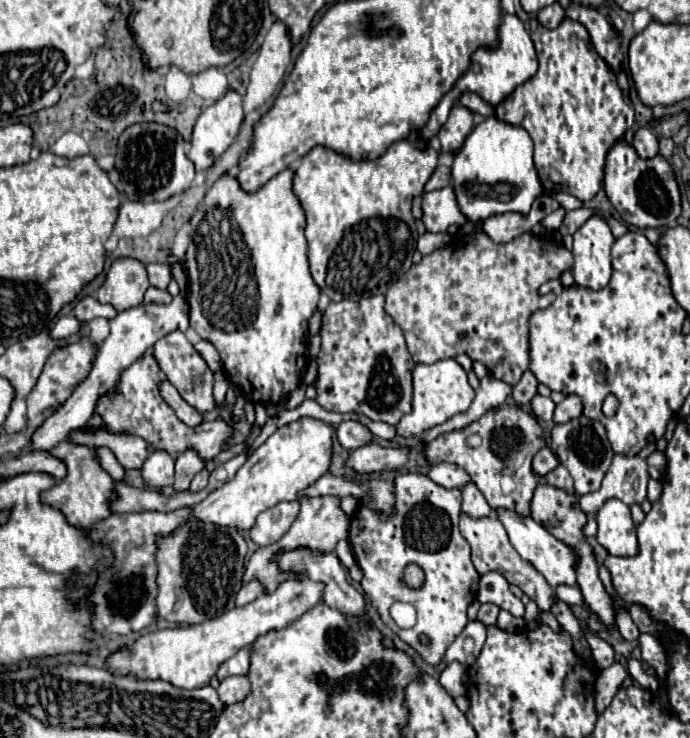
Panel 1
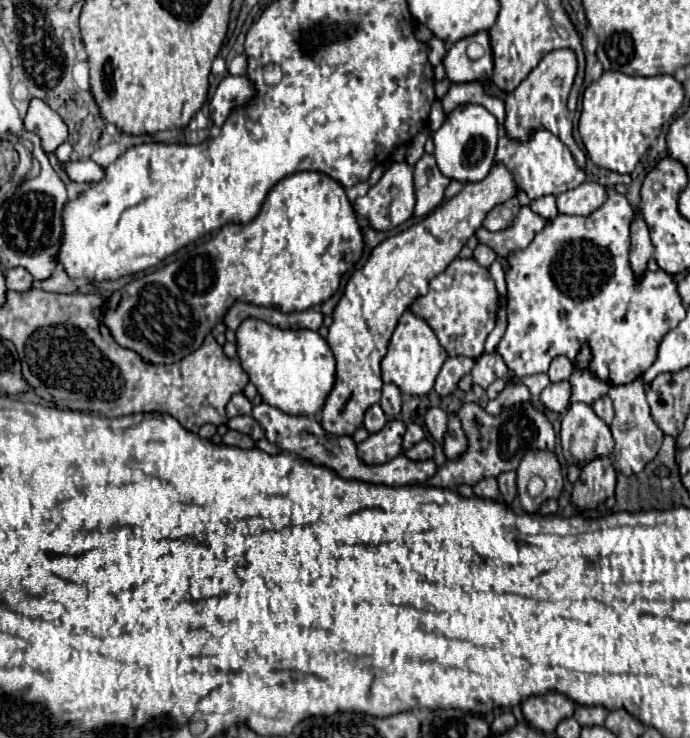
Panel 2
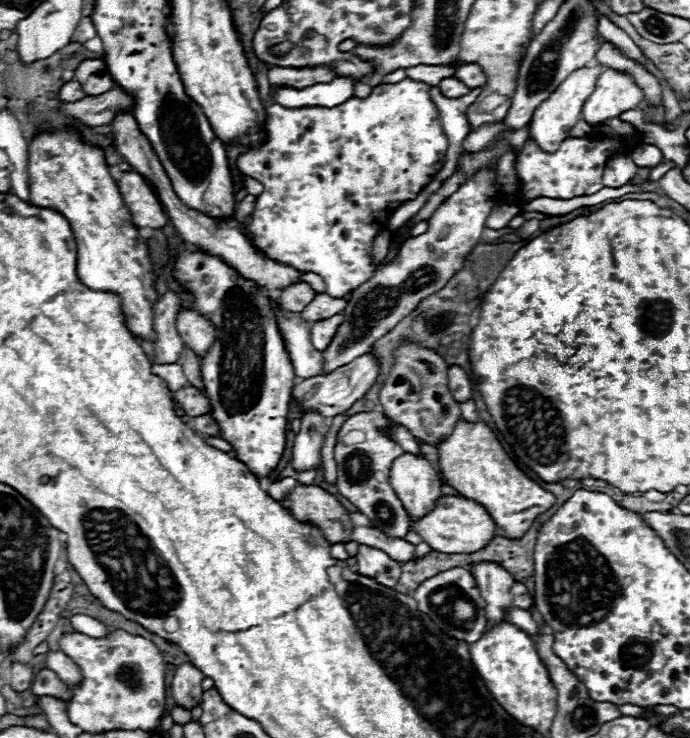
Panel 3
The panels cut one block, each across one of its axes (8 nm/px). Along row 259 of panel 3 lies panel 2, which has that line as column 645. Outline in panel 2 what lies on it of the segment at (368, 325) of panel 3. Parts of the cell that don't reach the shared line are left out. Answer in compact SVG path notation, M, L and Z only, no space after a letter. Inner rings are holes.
M636 378L634 382L626 384L626 386L610 386L608 396L614 402L614 420L610 424L612 436L616 440L614 452L610 454L612 466L616 468L616 472L622 472L624 476L634 476L640 474L644 470L644 466L648 462L652 462L662 446L664 440L664 432L660 432L660 428L656 426L656 422L650 416L650 408L646 402L646 394L644 394L644 384L640 378Z

